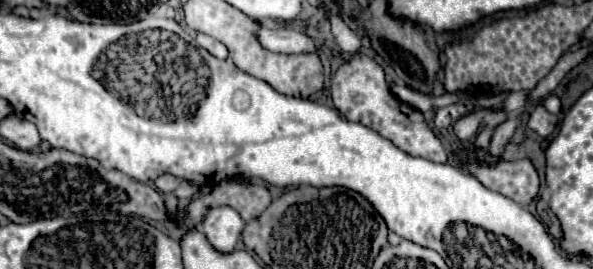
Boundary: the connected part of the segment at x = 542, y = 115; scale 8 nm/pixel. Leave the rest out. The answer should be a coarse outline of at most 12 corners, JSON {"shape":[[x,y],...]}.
{"shape":[[541,103],[529,113],[529,129],[547,137],[557,125],[557,117]]}

